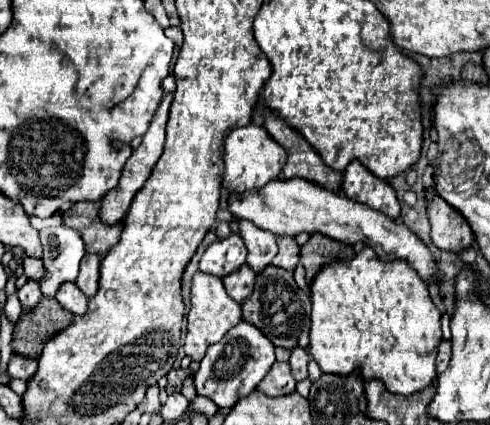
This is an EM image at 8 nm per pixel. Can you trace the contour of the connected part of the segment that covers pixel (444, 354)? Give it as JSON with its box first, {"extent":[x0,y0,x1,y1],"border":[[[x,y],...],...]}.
{"extent":[436,340,452,374],"border":[[[442,340],[440,350],[438,350],[438,358],[436,358],[436,370],[438,370],[438,374],[442,374],[442,372],[448,368],[448,364],[450,364],[450,356],[452,356],[450,342],[448,342],[448,340]]]}

